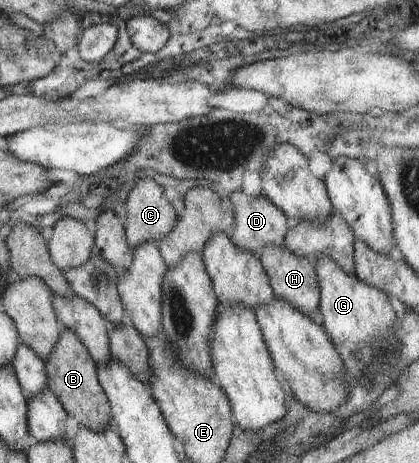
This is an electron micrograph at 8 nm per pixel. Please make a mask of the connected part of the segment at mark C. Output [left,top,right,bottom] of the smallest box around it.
[124,177,176,250]

